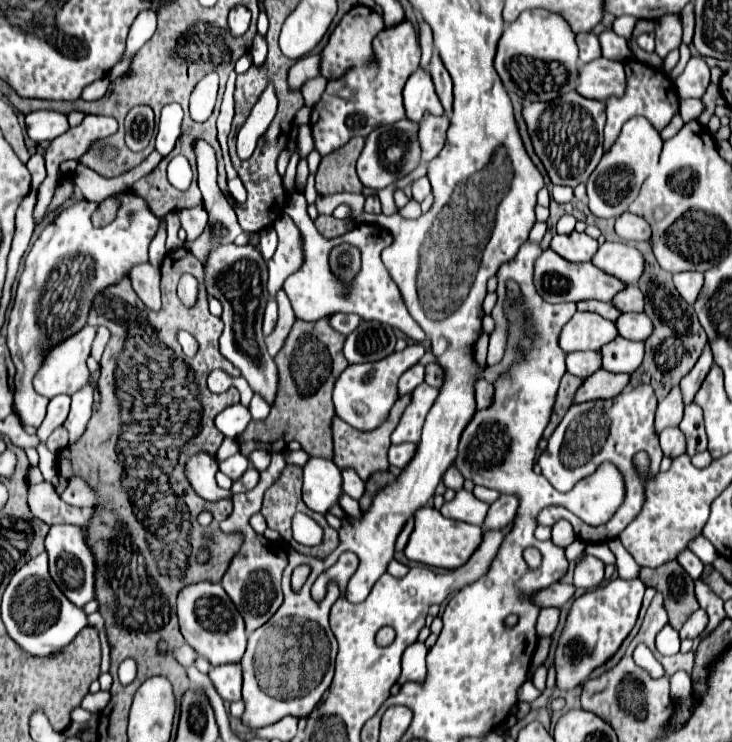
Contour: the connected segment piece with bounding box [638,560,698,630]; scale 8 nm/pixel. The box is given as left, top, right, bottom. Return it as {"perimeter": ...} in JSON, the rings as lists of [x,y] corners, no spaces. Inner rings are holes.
{"perimeter":[[[676,560],[666,562],[658,568],[640,568],[638,576],[646,586],[656,582],[656,590],[664,596],[670,626],[680,630],[682,624],[690,618],[692,612],[698,610],[698,600],[694,596],[694,582],[692,578],[678,566]]]}

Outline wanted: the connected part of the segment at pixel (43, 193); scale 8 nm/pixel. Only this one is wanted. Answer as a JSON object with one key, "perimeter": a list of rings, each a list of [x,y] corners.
{"perimeter":[[[86,116],[80,126],[70,128],[68,132],[64,132],[62,136],[58,136],[56,140],[50,142],[50,146],[48,146],[48,150],[46,150],[46,154],[44,154],[44,158],[46,158],[47,176],[46,180],[44,180],[44,182],[40,184],[40,188],[38,188],[38,198],[36,198],[36,206],[34,206],[34,224],[36,224],[36,226],[42,222],[42,218],[44,218],[44,214],[46,214],[46,208],[48,208],[48,204],[50,204],[50,200],[52,200],[54,186],[56,186],[56,182],[58,182],[60,164],[66,162],[66,160],[80,160],[80,158],[90,150],[90,146],[92,146],[94,142],[112,136],[116,130],[118,130],[118,122],[116,122],[114,118],[110,118],[110,116]]]}

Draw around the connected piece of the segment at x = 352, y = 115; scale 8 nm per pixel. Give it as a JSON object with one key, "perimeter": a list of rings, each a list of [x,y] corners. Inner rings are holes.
{"perimeter":[[[404,20],[392,28],[382,30],[374,38],[374,52],[376,62],[352,68],[342,76],[342,80],[328,82],[322,100],[318,102],[318,108],[312,108],[312,136],[316,150],[322,156],[330,154],[330,150],[336,150],[338,146],[344,146],[354,136],[366,138],[374,128],[382,124],[394,124],[406,118],[402,104],[402,88],[406,80],[418,70],[420,62],[416,28]]]}

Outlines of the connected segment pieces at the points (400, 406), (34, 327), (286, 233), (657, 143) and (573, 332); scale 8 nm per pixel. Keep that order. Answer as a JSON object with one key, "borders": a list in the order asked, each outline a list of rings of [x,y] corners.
{"borders":[[[[410,396],[406,398],[398,398],[396,404],[392,406],[390,410],[390,416],[388,420],[378,426],[376,430],[370,430],[370,432],[362,432],[362,430],[356,430],[352,426],[348,426],[344,420],[340,420],[338,416],[332,418],[332,438],[334,438],[334,462],[342,468],[342,466],[350,466],[358,472],[358,476],[362,480],[366,480],[372,472],[378,472],[378,470],[388,470],[388,458],[386,458],[386,452],[390,448],[390,428],[394,432],[394,428],[398,426],[400,418],[402,418],[402,412],[404,408],[410,404]]],[[[130,192],[118,194],[118,198],[122,202],[118,216],[104,228],[94,228],[90,222],[92,212],[96,210],[94,202],[82,200],[72,204],[72,214],[60,214],[50,226],[46,226],[26,256],[26,266],[8,318],[8,348],[16,366],[14,406],[20,420],[28,426],[38,428],[46,416],[48,398],[42,398],[32,388],[32,378],[44,352],[86,326],[94,294],[120,282],[130,266],[148,262],[148,246],[160,220],[148,210],[142,198]]],[[[282,214],[272,228],[278,234],[278,250],[268,262],[266,288],[270,296],[276,296],[276,292],[282,288],[282,282],[302,264],[302,250],[298,250],[298,228],[294,226],[290,216]]],[[[630,118],[622,134],[618,136],[618,142],[612,146],[608,154],[602,156],[600,164],[588,178],[588,208],[598,218],[618,218],[628,210],[628,206],[638,196],[638,190],[642,182],[650,176],[654,164],[658,164],[658,156],[662,150],[662,138],[660,134],[646,122],[646,118]]],[[[576,312],[562,328],[558,344],[564,352],[576,350],[600,350],[606,342],[616,338],[614,322],[594,314],[594,312]]]]}

